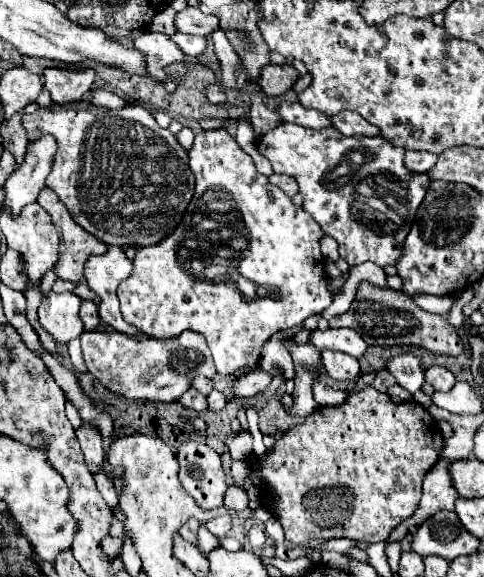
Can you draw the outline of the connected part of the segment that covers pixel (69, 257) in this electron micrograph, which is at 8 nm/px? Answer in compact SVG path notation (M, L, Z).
M44 187L40 191L38 203L50 213L60 235L60 259L56 265L56 275L66 281L80 281L86 259L90 255L106 253L108 245L84 233L84 229L72 221L68 209L64 209L64 203L56 197L56 193L52 193L52 189Z

